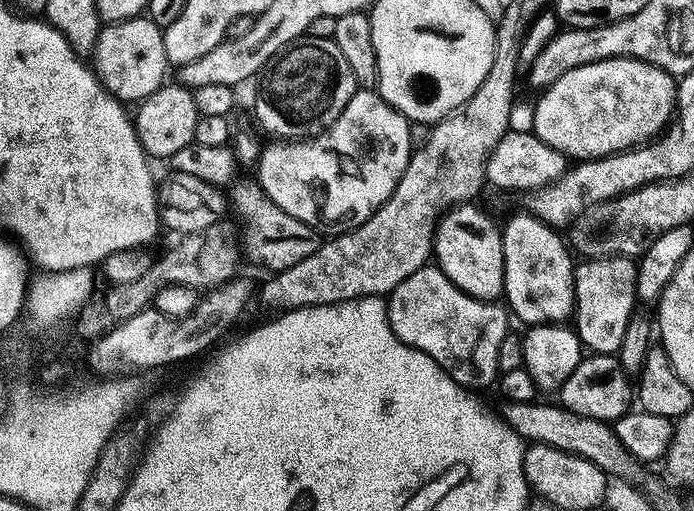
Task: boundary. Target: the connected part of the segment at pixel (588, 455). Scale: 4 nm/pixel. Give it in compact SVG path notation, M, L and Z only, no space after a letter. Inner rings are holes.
M509 400L503 405L505 408L504 412L502 411L502 419L525 442L545 444L580 456L592 462L594 466L600 467L609 477L634 477L638 468L637 461L624 450L615 431L607 423L590 417L580 417L564 407L553 404L539 404L539 402L527 404Z

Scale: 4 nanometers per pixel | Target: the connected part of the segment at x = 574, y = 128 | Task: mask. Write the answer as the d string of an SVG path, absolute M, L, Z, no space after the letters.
M631 56L578 66L543 89L544 97L534 104L534 131L546 146L576 162L627 152L663 133L674 116L677 87L670 73Z

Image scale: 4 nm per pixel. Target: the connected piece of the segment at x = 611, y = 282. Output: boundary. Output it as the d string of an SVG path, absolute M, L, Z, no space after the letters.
M611 256L605 260L584 260L575 265L574 331L579 343L589 353L619 353L628 320L638 308L636 271L637 261L626 256Z

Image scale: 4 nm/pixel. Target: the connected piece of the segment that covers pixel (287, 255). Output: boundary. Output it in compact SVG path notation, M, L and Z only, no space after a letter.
M259 183L244 184L237 190L232 200L234 203L234 212L248 222L249 232L243 233L242 248L256 264L261 264L264 268L269 268L269 273L285 271L290 266L302 262L302 258L310 258L314 250L318 250L322 240L316 229L312 228L306 222L286 214L286 210L279 208L263 190Z

